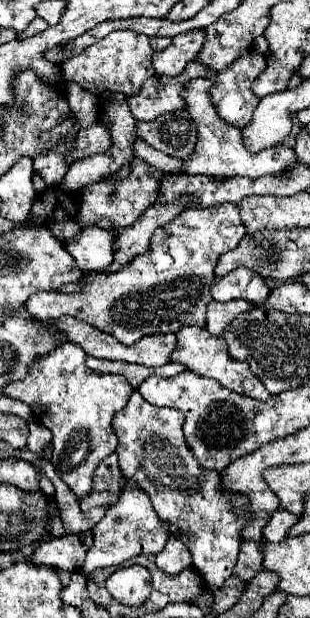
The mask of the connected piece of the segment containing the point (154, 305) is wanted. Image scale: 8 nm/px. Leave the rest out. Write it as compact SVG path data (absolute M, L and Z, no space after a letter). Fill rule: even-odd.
M225 202L203 210L187 208L173 222L155 230L149 250L123 270L109 276L85 274L83 292L37 292L25 308L35 320L73 316L115 336L121 344L133 344L149 334L177 332L185 324L203 328L207 304L213 300L209 288L215 280L217 258L233 250L243 236L245 226L237 204Z

